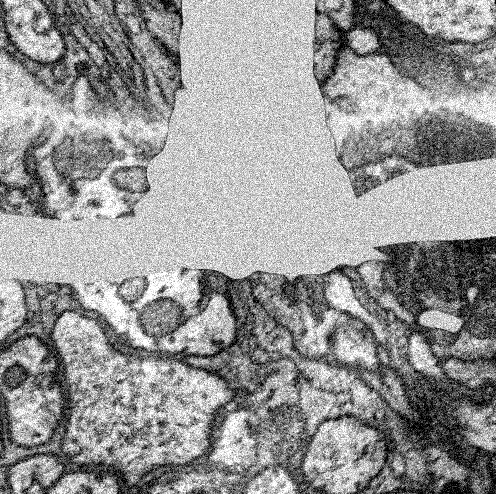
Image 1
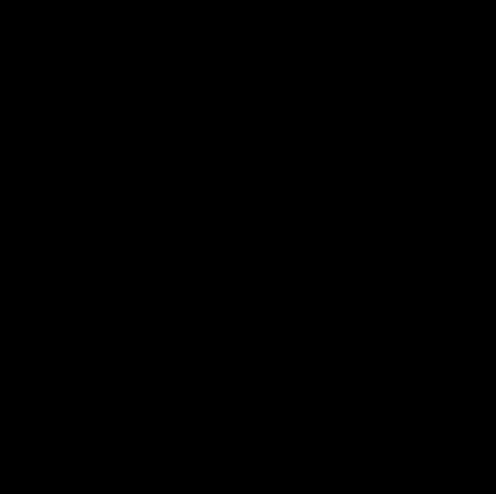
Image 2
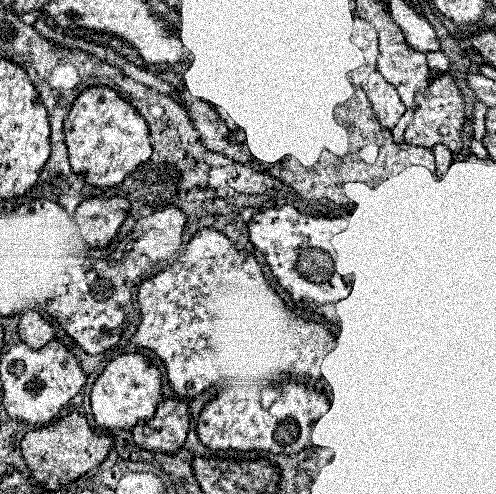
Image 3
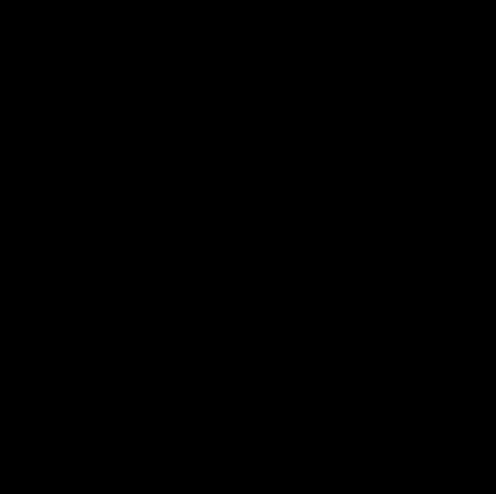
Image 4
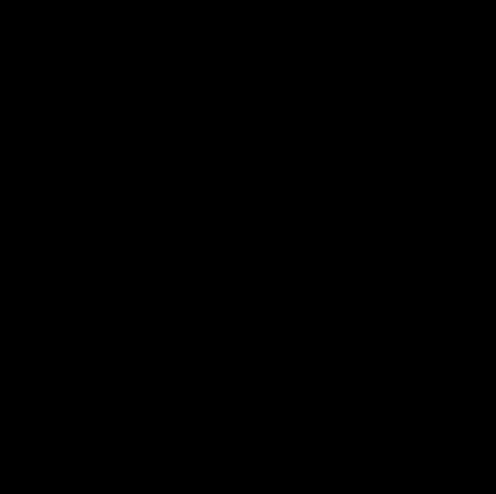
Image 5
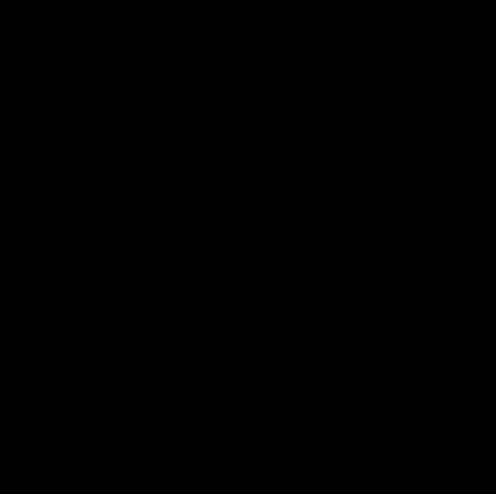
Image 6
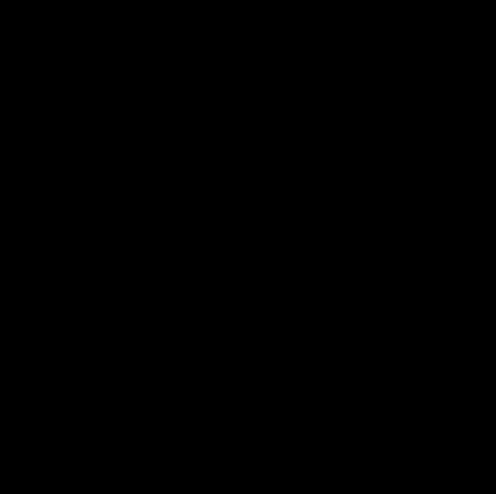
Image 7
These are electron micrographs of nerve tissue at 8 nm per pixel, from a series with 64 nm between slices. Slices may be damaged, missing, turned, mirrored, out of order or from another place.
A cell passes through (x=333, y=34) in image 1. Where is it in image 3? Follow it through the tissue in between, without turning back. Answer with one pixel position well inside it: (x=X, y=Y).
(x=440, y=109)

